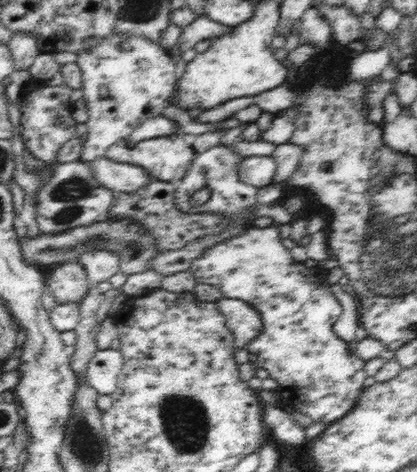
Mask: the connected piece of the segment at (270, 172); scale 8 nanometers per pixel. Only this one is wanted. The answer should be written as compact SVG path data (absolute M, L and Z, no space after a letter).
M272 155L244 158L238 168L239 180L257 188L272 184L276 162Z

